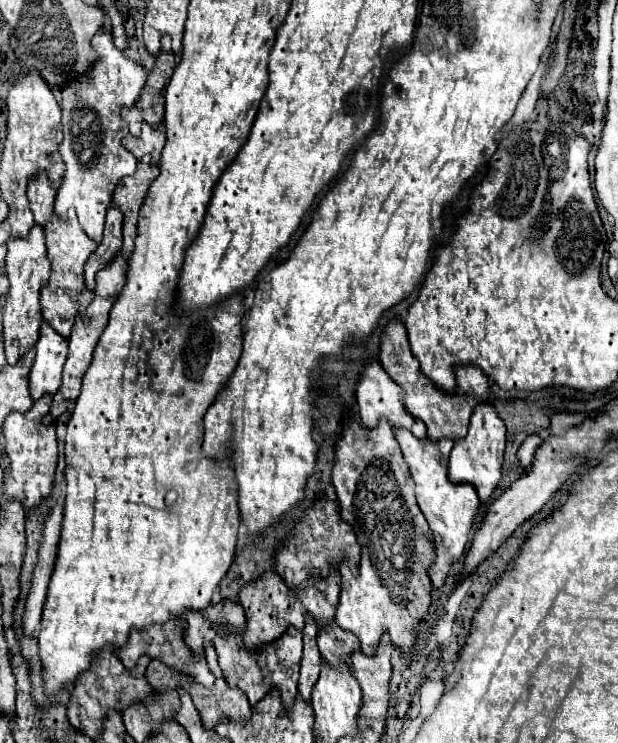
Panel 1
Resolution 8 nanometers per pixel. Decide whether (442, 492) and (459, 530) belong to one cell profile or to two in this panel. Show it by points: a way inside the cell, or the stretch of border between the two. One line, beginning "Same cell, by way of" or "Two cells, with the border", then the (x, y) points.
Same cell, by way of (451, 492)

